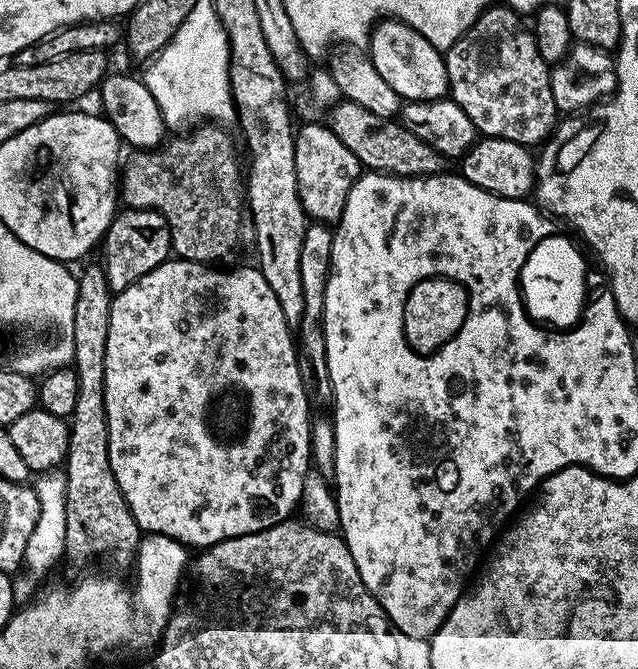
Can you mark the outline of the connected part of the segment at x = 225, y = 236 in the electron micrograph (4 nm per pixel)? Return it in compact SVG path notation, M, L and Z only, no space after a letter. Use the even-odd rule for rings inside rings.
M204 122L193 127L189 136L169 139L159 148L133 151L133 156L123 161L122 175L118 180L118 196L127 207L149 208L166 218L172 239L172 252L179 259L193 260L209 266L220 262L216 260L226 259L240 240L242 164L236 161L236 148L232 145L231 138L220 128L223 127Z

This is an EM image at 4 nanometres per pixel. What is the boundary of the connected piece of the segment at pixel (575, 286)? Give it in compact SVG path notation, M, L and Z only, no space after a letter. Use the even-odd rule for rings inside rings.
M553 234L539 242L535 252L524 252L528 260L520 260L520 268L516 268L516 276L512 276L512 284L516 284L516 304L520 304L520 316L536 328L536 332L544 332L544 336L572 336L572 332L580 332L584 328L584 320L588 320L588 304L592 304L592 292L607 292L610 289L607 277L598 272L588 281L588 268L573 244L561 234Z

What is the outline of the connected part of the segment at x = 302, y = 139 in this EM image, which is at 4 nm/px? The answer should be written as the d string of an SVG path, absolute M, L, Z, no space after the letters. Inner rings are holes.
M301 123L296 132L294 166L298 170L298 194L304 215L312 222L335 225L342 218L342 210L346 210L346 198L350 198L354 182L362 174L358 158L346 150L327 123Z

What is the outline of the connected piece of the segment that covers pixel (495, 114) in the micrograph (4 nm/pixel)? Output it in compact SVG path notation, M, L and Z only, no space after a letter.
M487 8L474 22L474 26L470 26L470 30L466 30L466 34L458 38L454 46L446 49L443 58L448 75L448 96L458 106L462 106L462 110L466 110L466 115L470 122L474 122L481 137L493 136L525 146L540 146L552 135L558 123L554 94L550 90L552 74L550 65L544 61L542 54L538 54L531 27L520 20L523 20L521 13L513 8Z

